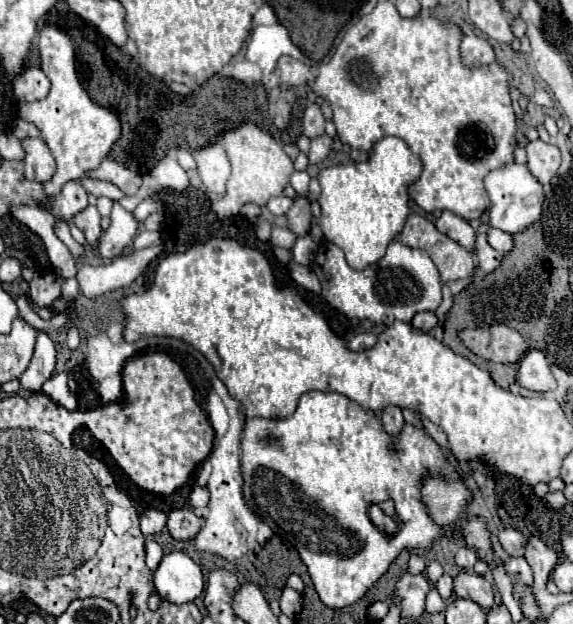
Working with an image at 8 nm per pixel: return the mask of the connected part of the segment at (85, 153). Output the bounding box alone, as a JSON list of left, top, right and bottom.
[20,25,120,207]

